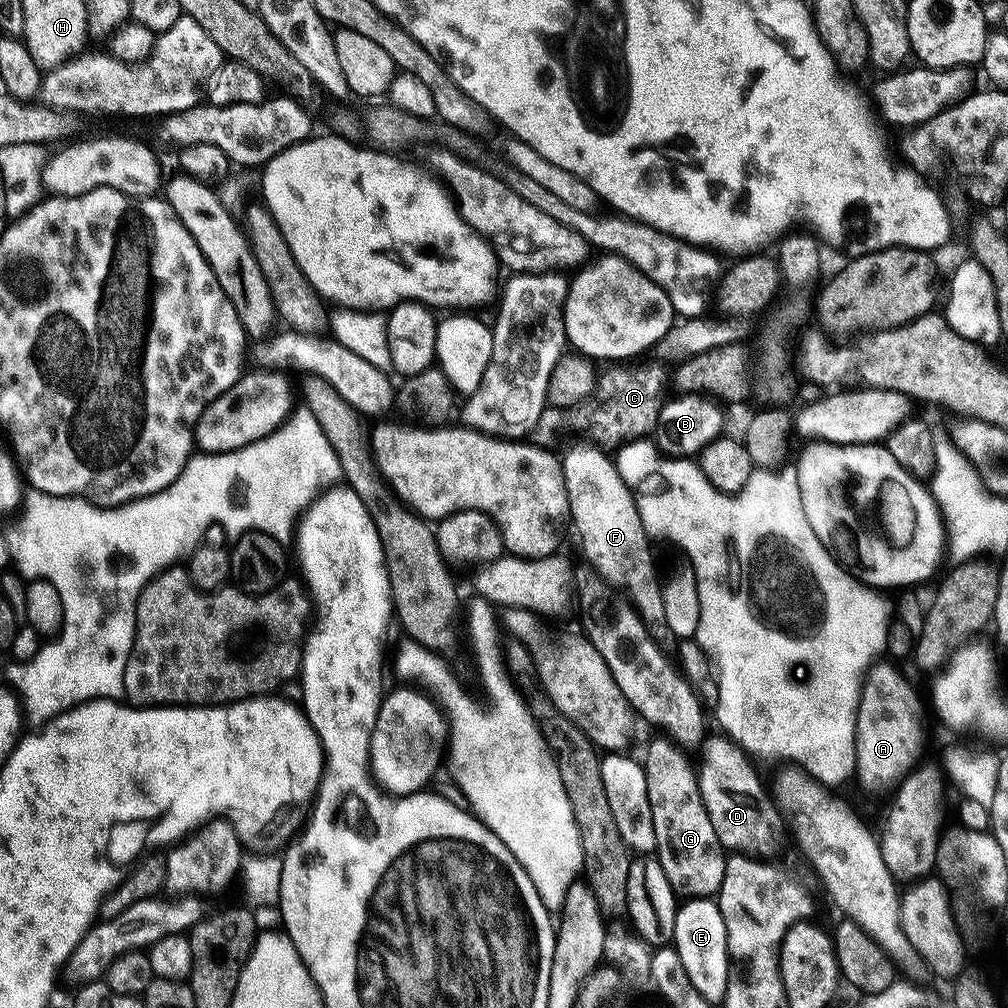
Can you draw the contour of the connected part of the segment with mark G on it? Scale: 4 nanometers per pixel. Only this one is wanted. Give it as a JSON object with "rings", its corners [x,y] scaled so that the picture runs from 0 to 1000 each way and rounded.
{"rings":[[[651,728],[637,749],[641,789],[645,792],[645,809],[649,811],[649,848],[657,863],[661,863],[672,890],[706,891],[716,879],[720,843],[712,835],[712,827],[708,827],[704,808],[700,808],[691,763],[680,750],[680,743],[659,728]]]}

